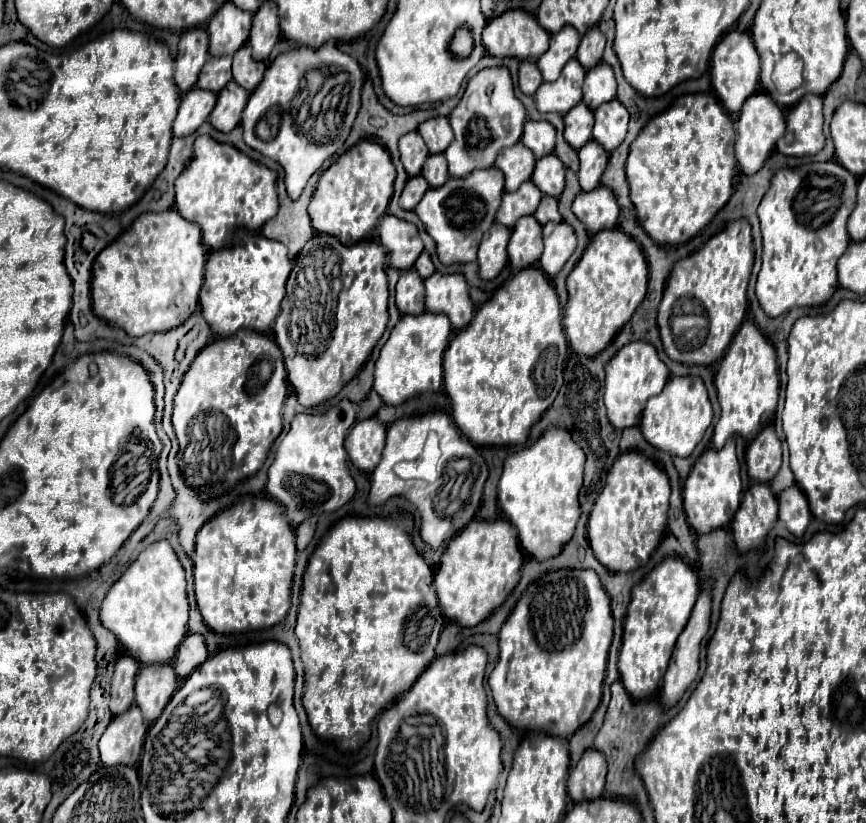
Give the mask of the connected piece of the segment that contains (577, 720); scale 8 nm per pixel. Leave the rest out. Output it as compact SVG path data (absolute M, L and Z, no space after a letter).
M558 569L558 571L550 571L544 573L542 577L538 577L536 581L532 581L528 585L528 589L522 593L522 597L518 599L518 603L514 605L512 613L508 615L506 623L502 625L500 633L498 633L498 647L500 647L500 659L498 665L494 667L488 685L492 691L492 699L496 703L498 713L512 725L518 729L542 729L546 733L554 733L554 737L562 737L568 739L574 735L574 731L578 727L582 727L592 713L596 711L600 699L602 699L602 683L604 683L604 673L606 673L606 661L608 661L608 649L612 643L612 635L614 635L614 625L612 625L612 611L610 611L610 597L608 593L602 589L598 575L590 569Z

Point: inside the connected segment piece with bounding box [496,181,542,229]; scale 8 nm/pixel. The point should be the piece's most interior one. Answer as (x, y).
(524, 200)

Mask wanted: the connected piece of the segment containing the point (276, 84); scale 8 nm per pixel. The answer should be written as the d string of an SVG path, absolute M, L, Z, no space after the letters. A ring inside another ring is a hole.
M330 41L326 45L322 45L320 51L312 51L308 47L300 47L300 49L294 49L294 51L286 51L286 53L280 53L272 63L270 67L266 69L266 77L262 79L262 83L258 85L258 89L254 89L250 93L250 99L248 99L248 105L242 113L242 127L244 127L244 141L260 151L262 155L278 161L284 171L286 171L286 191L290 197L298 199L300 193L304 191L306 187L306 181L322 167L322 163L338 149L338 145L342 143L342 137L336 139L336 141L330 141L330 143L314 143L310 141L306 135L300 135L298 133L298 127L294 125L294 119L292 119L292 113L290 113L290 105L292 105L292 99L298 95L300 91L300 81L304 77L304 73L312 67L320 67L320 65L334 65L338 67L342 73L348 73L350 75L350 83L352 83L352 91L350 91L350 99L348 99L348 107L346 107L346 115L344 115L344 127L342 127L342 137L348 133L354 117L356 117L356 111L360 107L360 89L362 89L362 83L364 83L364 73L360 69L360 65L346 53L342 53L340 49L336 49L336 45ZM258 121L266 121L270 125L270 131L272 131L272 139L264 141L258 137L256 133L256 125Z

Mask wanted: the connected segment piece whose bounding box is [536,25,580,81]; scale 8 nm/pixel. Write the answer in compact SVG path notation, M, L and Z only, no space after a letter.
M570 25L550 35L548 51L536 59L544 81L554 81L560 77L560 71L566 65L566 61L574 57L578 43L580 43L580 35L574 33L574 27Z

